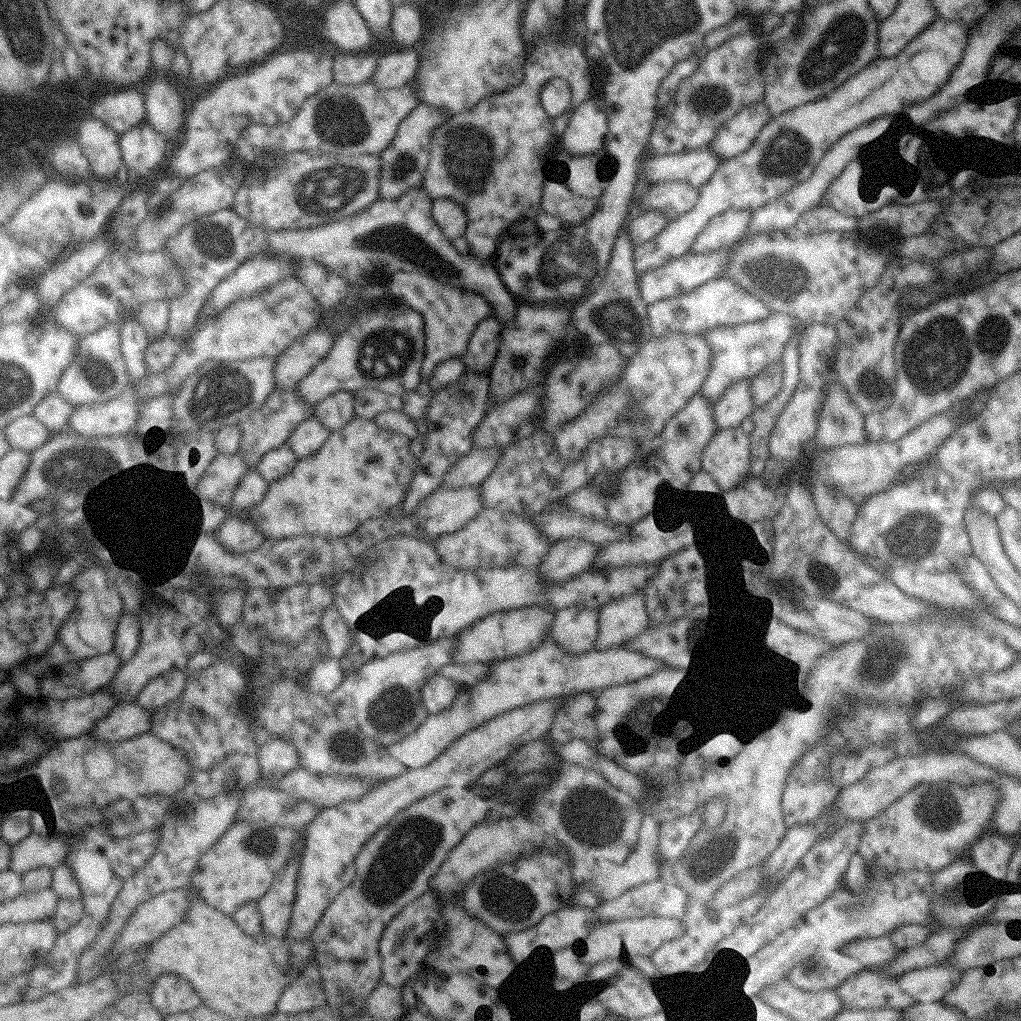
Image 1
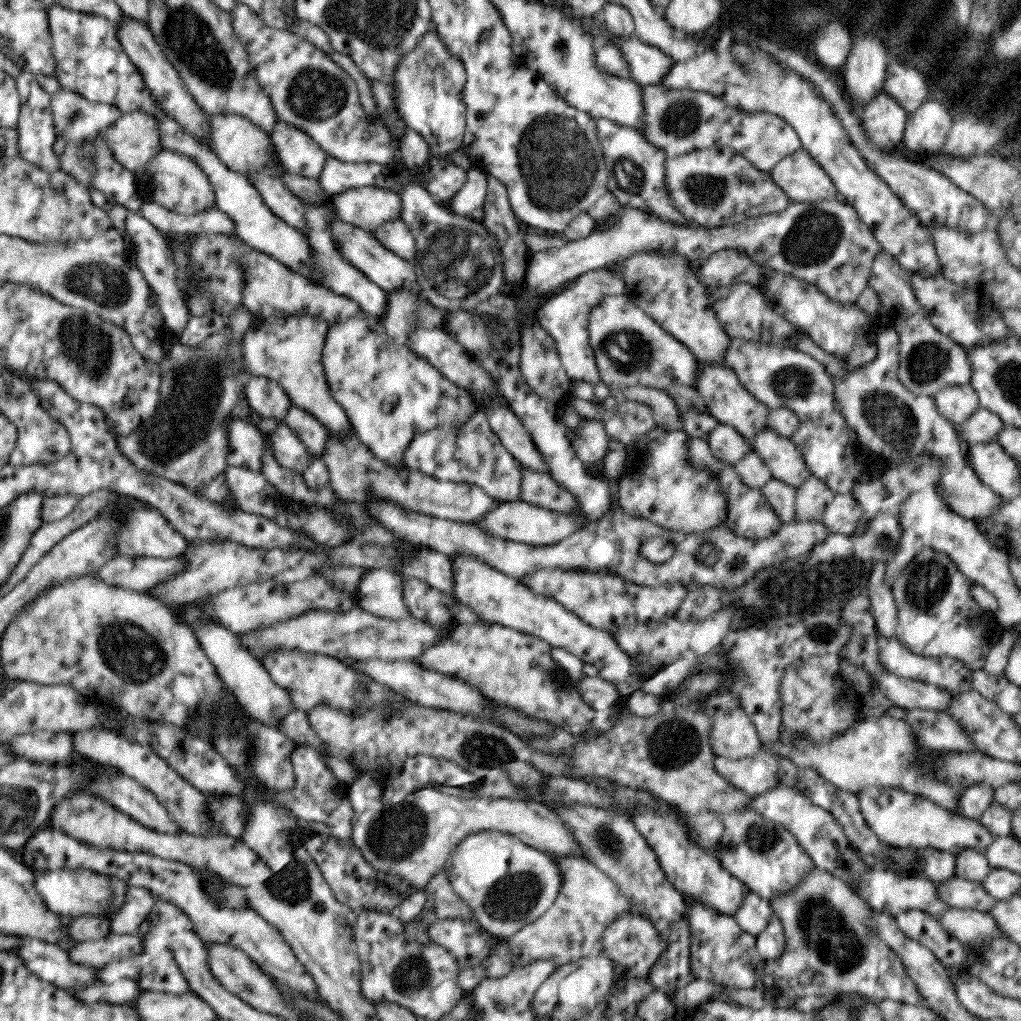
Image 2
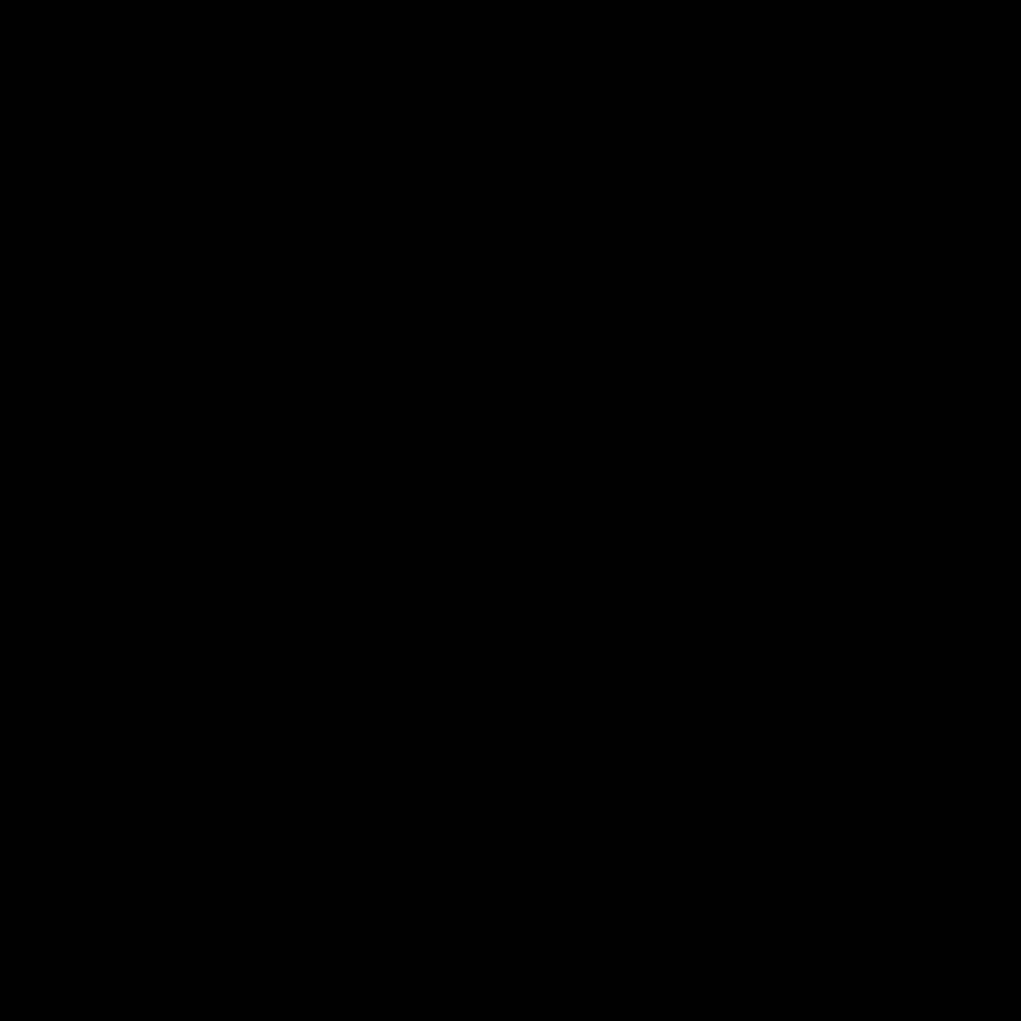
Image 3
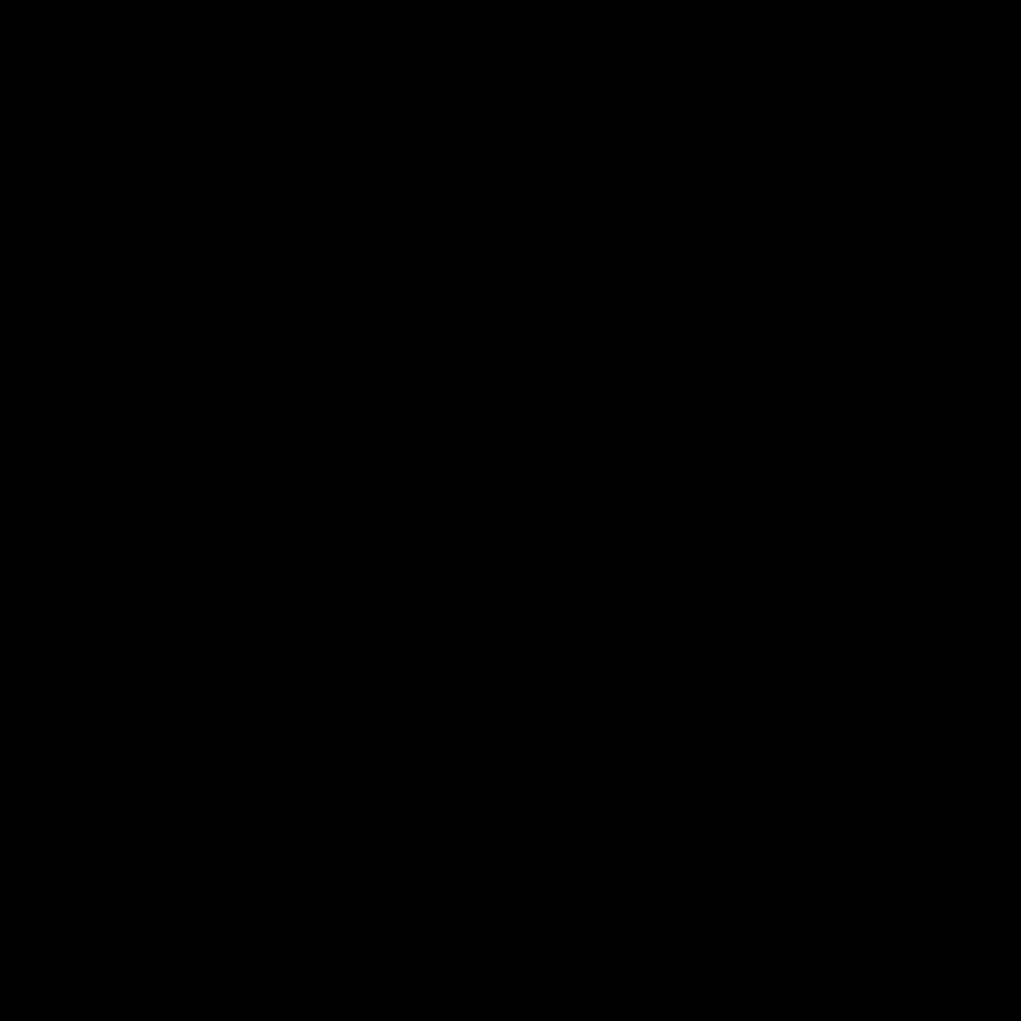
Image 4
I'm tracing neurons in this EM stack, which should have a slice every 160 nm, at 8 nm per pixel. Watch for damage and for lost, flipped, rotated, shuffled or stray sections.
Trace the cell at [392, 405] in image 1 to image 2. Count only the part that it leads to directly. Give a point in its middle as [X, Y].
[668, 416]

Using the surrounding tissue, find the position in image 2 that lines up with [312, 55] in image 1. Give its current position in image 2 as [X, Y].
[709, 54]

